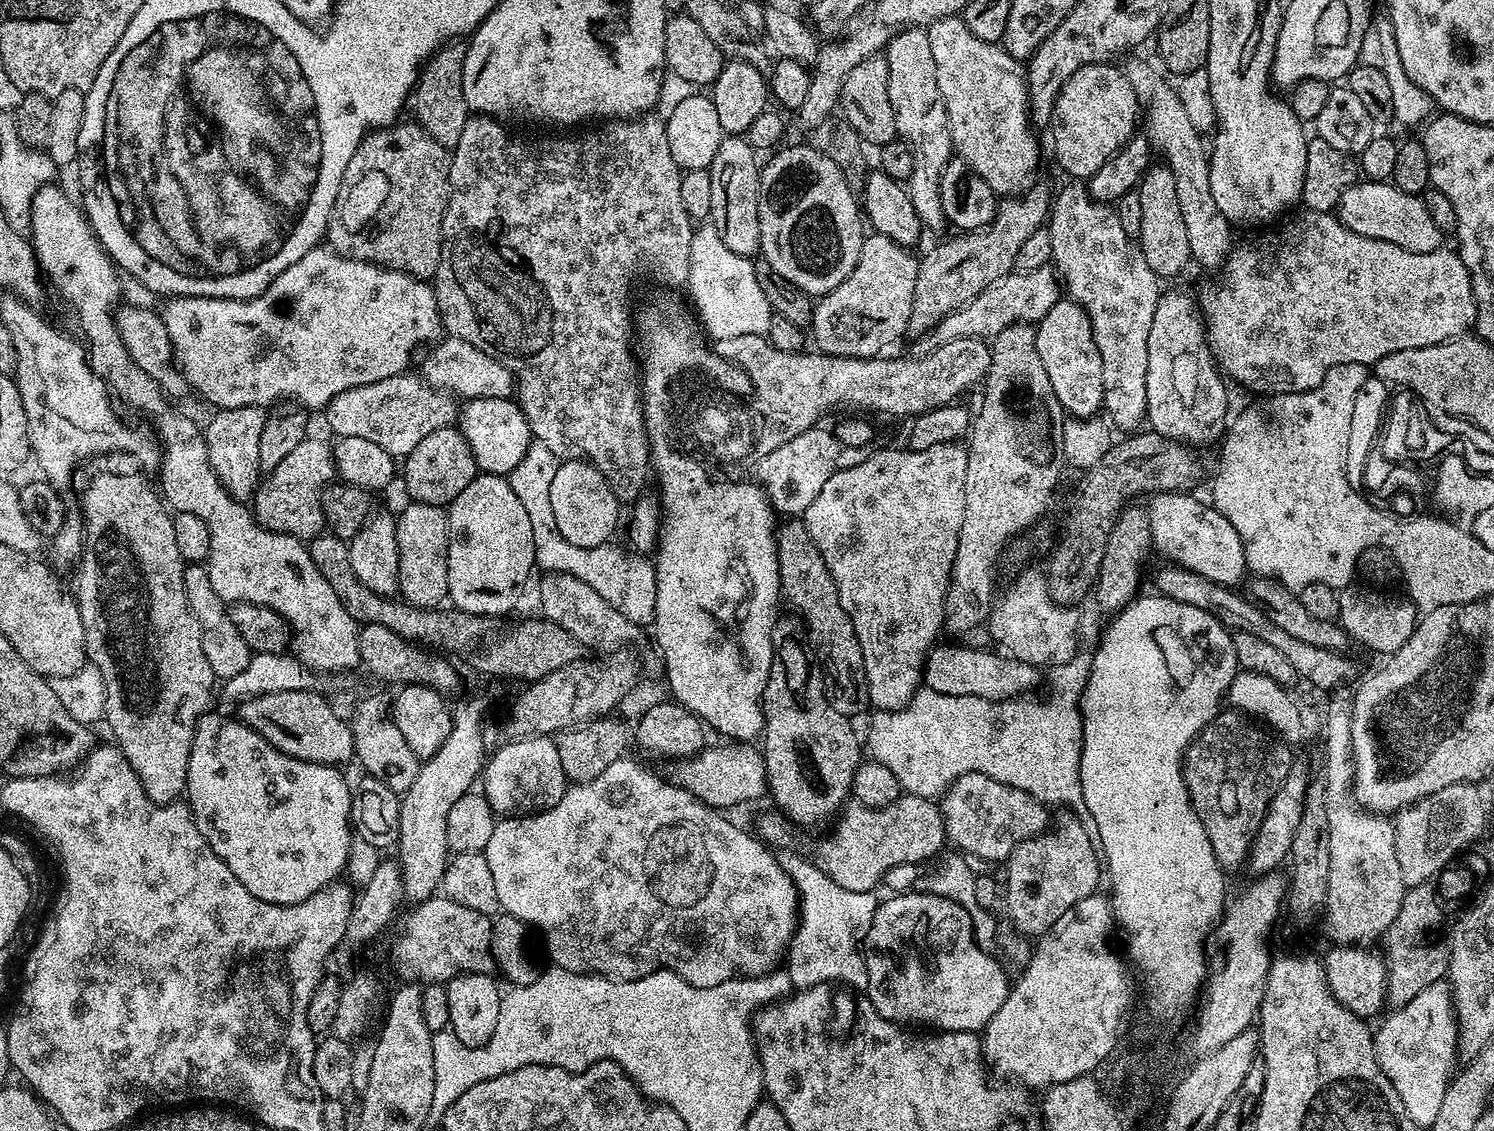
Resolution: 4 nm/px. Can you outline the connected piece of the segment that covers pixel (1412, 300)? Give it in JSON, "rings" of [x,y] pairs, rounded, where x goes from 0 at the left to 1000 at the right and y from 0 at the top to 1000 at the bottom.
{"rings":[[[875,186],[871,188],[865,198],[858,199],[855,203],[854,209],[846,209],[844,212],[837,213],[836,216],[828,215],[819,231],[819,248],[815,248],[815,251],[809,251],[802,258],[802,271],[809,298],[809,308],[811,310],[811,317],[817,330],[823,337],[828,336],[833,343],[839,343],[841,347],[851,347],[851,348],[880,345],[886,337],[889,328],[895,325],[896,322],[917,324],[934,311],[974,301],[975,298],[981,296],[987,287],[988,268],[987,256],[984,253],[984,242],[974,222],[969,223],[969,218],[965,218],[961,219],[959,223],[942,223],[938,218],[933,218],[933,214],[906,207],[906,203],[904,203],[897,195],[896,190]]]}

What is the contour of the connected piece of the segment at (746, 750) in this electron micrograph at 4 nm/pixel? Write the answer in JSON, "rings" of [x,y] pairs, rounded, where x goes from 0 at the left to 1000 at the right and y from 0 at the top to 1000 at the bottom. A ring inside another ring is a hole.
{"rings":[[[485,656],[483,661],[472,660],[467,668],[449,676],[449,692],[454,693],[456,697],[465,702],[465,706],[480,716],[487,716],[485,714],[506,707],[514,700],[514,684],[509,662],[503,660],[506,660],[501,656]]]}

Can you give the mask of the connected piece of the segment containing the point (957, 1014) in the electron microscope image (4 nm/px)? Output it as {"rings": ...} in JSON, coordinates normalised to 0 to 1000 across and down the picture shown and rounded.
{"rings":[[[610,787],[602,790],[597,790],[594,793],[595,796],[590,795],[586,801],[584,815],[582,817],[582,822],[580,826],[577,841],[579,849],[580,861],[581,862],[581,873],[580,874],[580,883],[585,889],[585,893],[590,900],[597,903],[598,905],[603,907],[613,907],[610,905],[622,905],[622,910],[629,911],[630,912],[652,912],[655,913],[668,897],[668,889],[673,886],[676,866],[672,860],[672,856],[661,842],[658,842],[657,836],[654,834],[651,827],[651,811],[647,805],[643,799],[640,799],[631,791],[627,791],[622,787]]]}

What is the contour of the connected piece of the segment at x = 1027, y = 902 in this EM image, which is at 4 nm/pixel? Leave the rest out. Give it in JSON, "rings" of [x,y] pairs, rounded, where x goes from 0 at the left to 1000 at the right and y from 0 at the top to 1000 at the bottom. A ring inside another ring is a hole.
{"rings":[[[710,716],[703,726],[703,734],[695,739],[685,743],[675,755],[673,761],[675,768],[671,775],[671,796],[675,798],[675,810],[681,821],[683,828],[695,829],[719,801],[719,798],[724,798],[724,794],[732,791],[734,788],[734,781],[738,778],[738,760],[732,755],[732,748],[730,748],[730,741],[724,731],[724,727],[718,718]]]}

